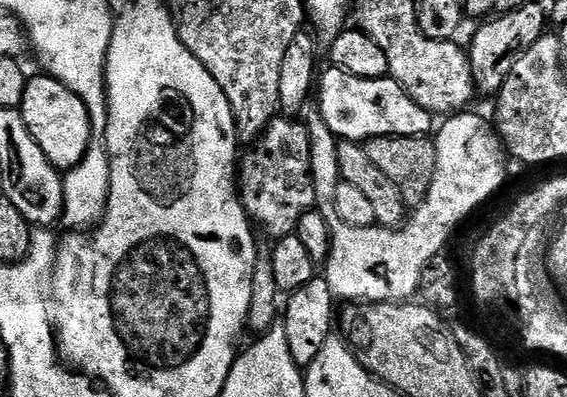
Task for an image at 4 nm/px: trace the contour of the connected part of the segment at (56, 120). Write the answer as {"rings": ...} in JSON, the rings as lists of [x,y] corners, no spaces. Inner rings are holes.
{"rings":[[[41,73],[37,79],[29,78],[22,114],[34,141],[38,141],[42,153],[46,153],[46,157],[61,173],[79,167],[93,146],[92,112],[69,87],[62,85],[47,73]]]}

